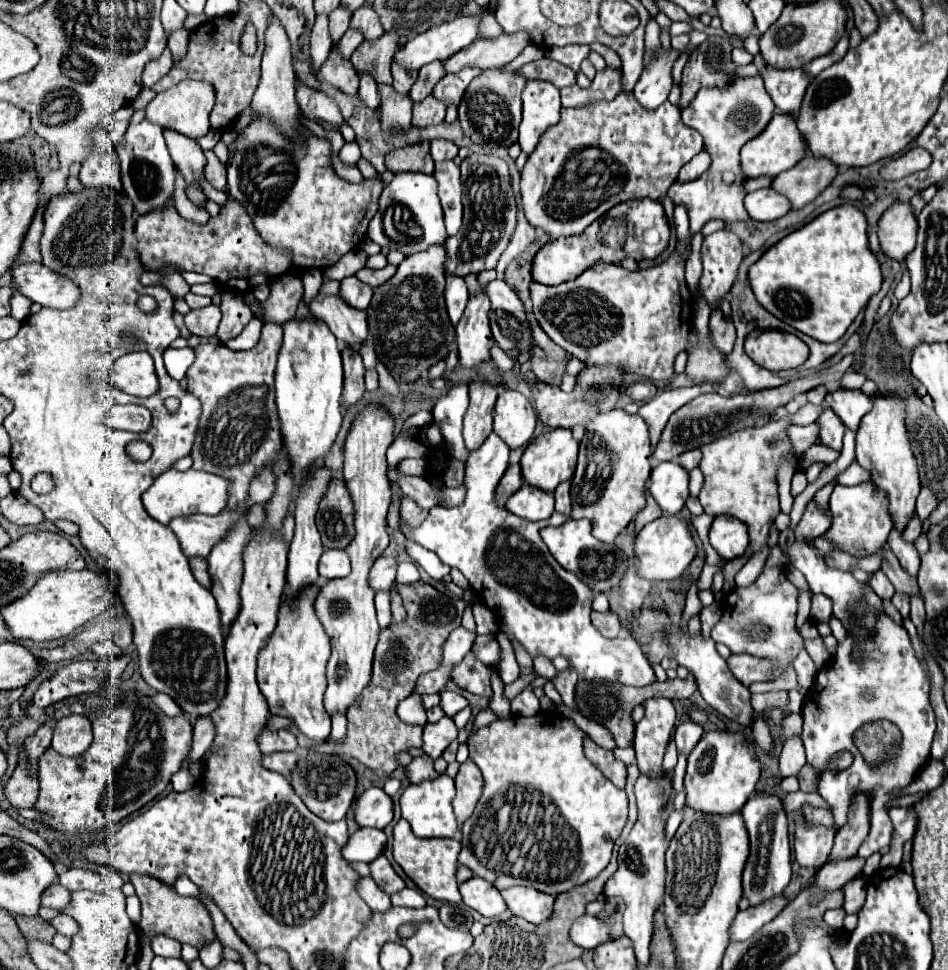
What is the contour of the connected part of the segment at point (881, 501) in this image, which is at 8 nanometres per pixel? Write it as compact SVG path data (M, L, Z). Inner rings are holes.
M871 482L857 486L837 484L831 494L831 514L833 514L831 528L823 536L827 536L829 542L839 544L837 550L847 552L857 560L879 552L893 528L893 520L887 506L887 494Z

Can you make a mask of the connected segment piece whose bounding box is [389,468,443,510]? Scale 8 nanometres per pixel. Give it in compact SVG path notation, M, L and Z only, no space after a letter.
M397 468L389 470L389 478L393 482L399 482L401 490L409 496L413 496L421 506L425 506L425 510L433 508L439 504L439 498L437 498L437 492L443 488L443 486L435 486L431 482L427 482L425 478L417 478L417 476L401 476L397 472Z

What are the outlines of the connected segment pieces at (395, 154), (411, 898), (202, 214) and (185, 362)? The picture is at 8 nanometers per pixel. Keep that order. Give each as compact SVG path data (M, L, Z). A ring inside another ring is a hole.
M417 142L409 144L399 150L391 150L387 154L387 168L391 172L403 172L403 170L419 170L425 174L433 174L433 158L429 154L429 142Z
M405 888L397 894L391 896L391 904L393 906L409 906L409 908L423 908L425 906L425 898L419 890L411 890L411 888Z
M177 176L177 180L179 180L179 182L177 182L175 194L173 194L177 212L179 212L183 218L187 218L187 220L191 220L191 222L195 222L195 224L205 224L205 222L209 220L207 210L199 208L197 204L193 204L193 202L187 198L187 194L185 194L185 178L183 178L183 176Z
M167 348L163 352L163 362L165 362L165 368L171 378L183 380L189 366L195 362L195 350L193 348L181 348L181 350Z

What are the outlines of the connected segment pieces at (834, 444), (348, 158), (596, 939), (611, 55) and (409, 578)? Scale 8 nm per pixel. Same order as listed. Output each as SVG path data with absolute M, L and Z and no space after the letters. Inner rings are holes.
M823 408L821 416L817 418L817 424L819 424L819 436L821 436L823 444L833 450L841 450L845 426L839 422L839 418L835 418L831 408Z
M353 140L353 142L345 142L343 144L343 148L341 148L341 152L339 152L339 156L341 156L341 160L345 162L345 164L357 164L357 160L361 158L361 154L359 154L359 144Z
M583 914L579 916L573 926L571 926L571 932L569 932L569 938L571 942L575 942L579 948L585 948L585 950L593 950L595 946L599 946L601 942L605 942L609 936L609 926L601 920L597 920L595 916L589 916L589 914Z
M595 42L595 44L589 44L589 48L595 50L597 54L601 54L609 66L621 66L621 64L619 64L619 56L617 56L611 48L607 48L607 46L603 46L603 44L597 44L597 42Z
M401 562L399 564L399 574L397 574L397 582L403 582L403 584L411 584L411 582L415 582L415 580L419 580L419 570L417 570L417 566L413 564L413 562Z

